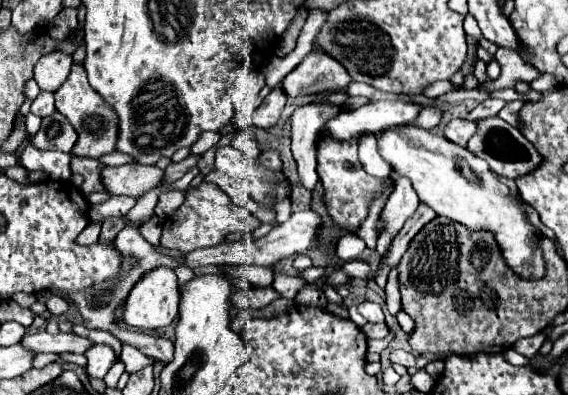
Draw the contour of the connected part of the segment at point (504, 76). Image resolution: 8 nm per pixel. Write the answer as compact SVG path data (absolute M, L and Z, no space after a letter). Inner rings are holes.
M499 47L497 53L495 53L495 59L501 65L501 77L495 79L495 81L489 81L485 85L481 85L485 89L489 89L489 91L495 91L495 89L501 89L501 87L513 87L517 81L531 83L533 79L539 77L529 65L523 65L519 61L519 53L517 51L511 53L509 49Z

